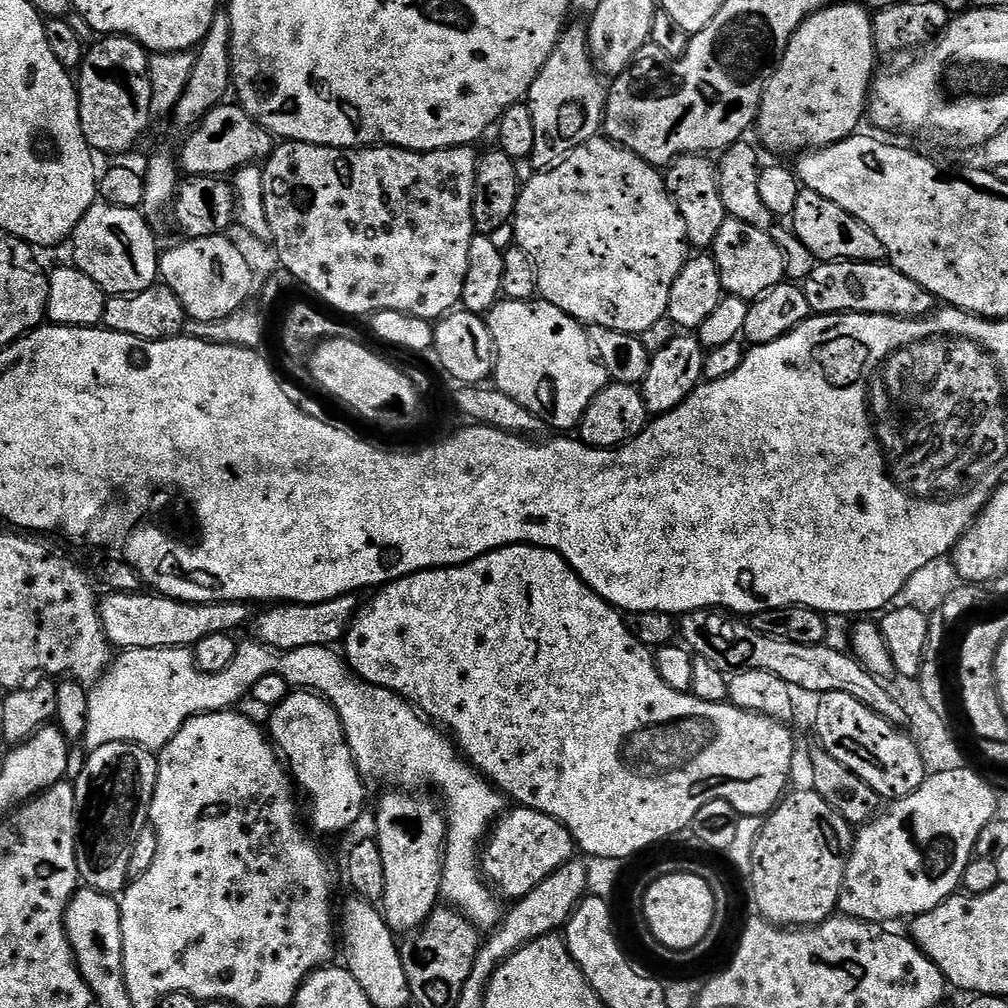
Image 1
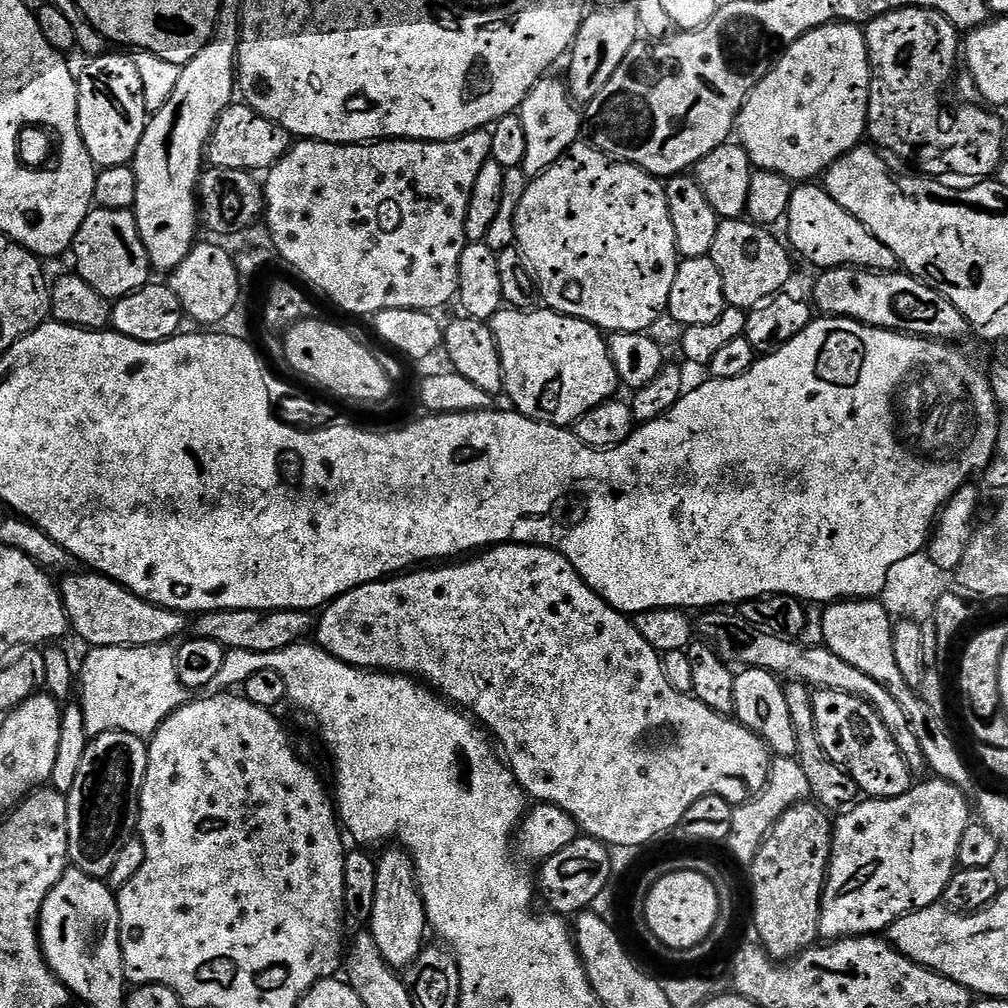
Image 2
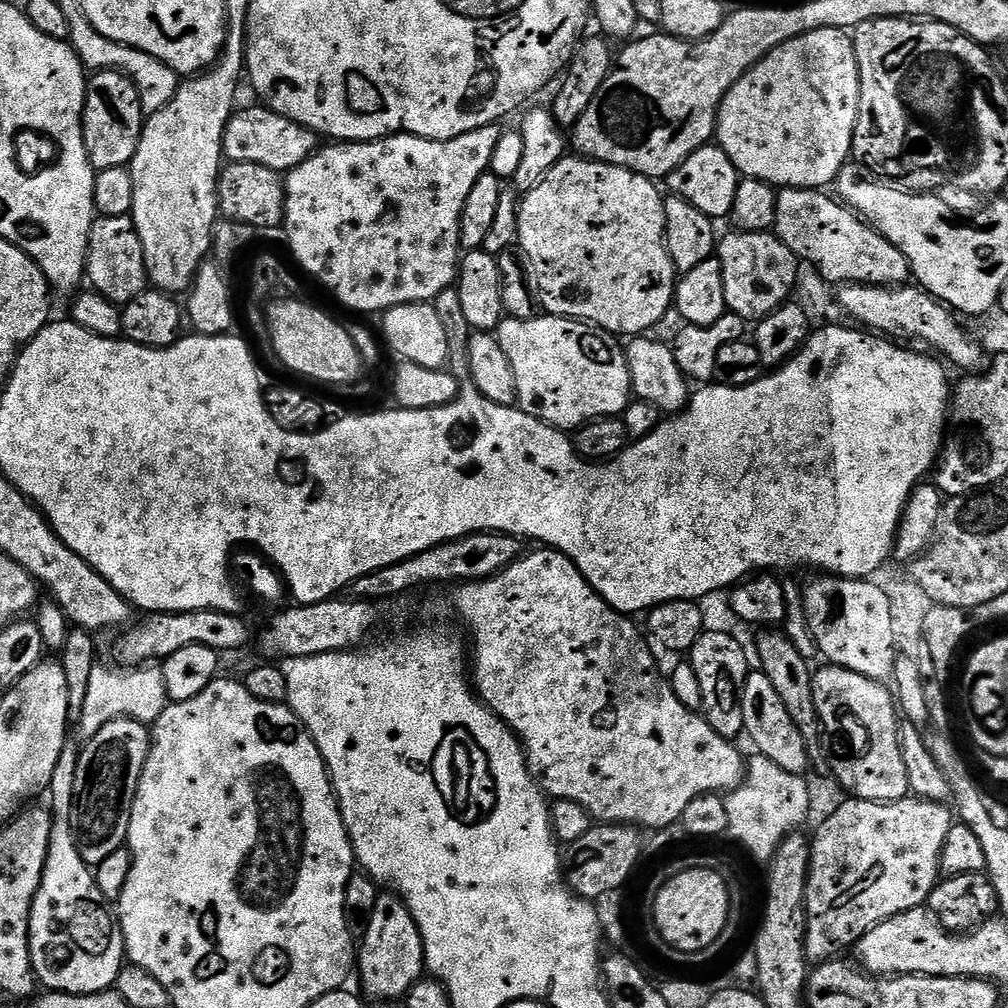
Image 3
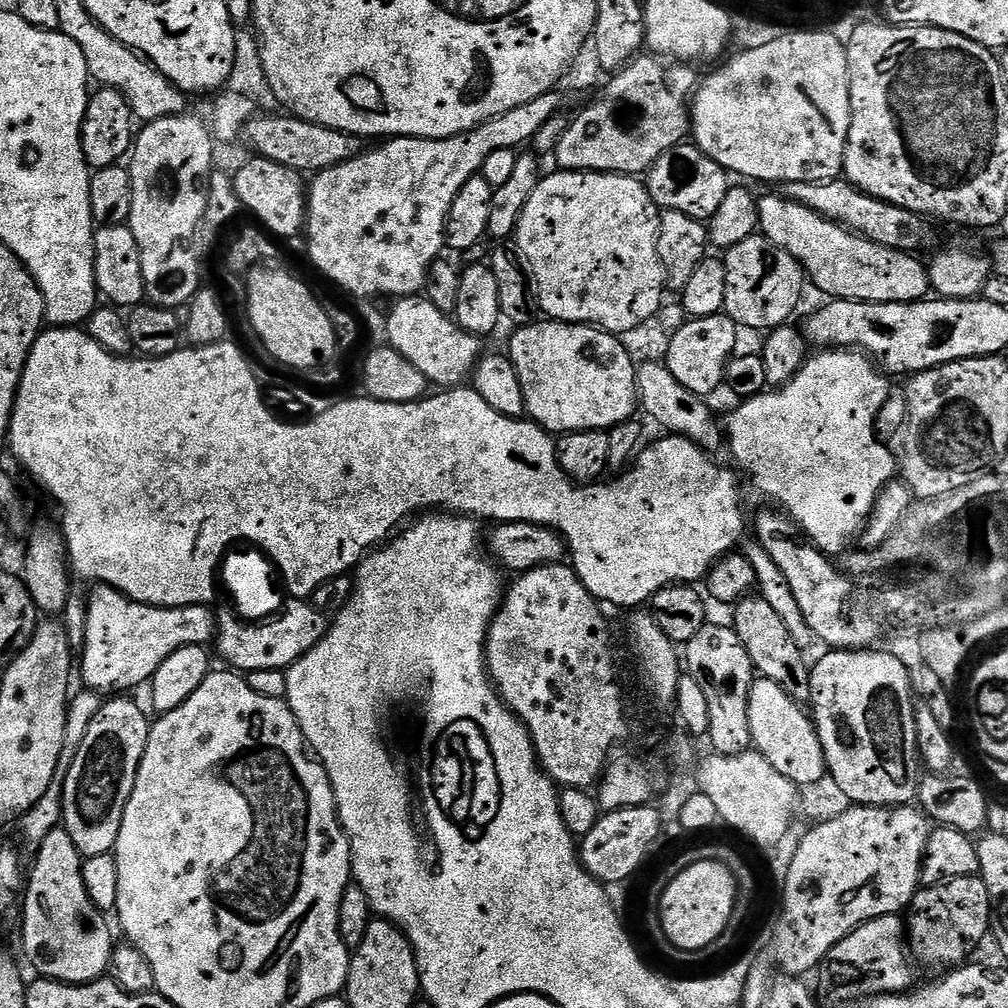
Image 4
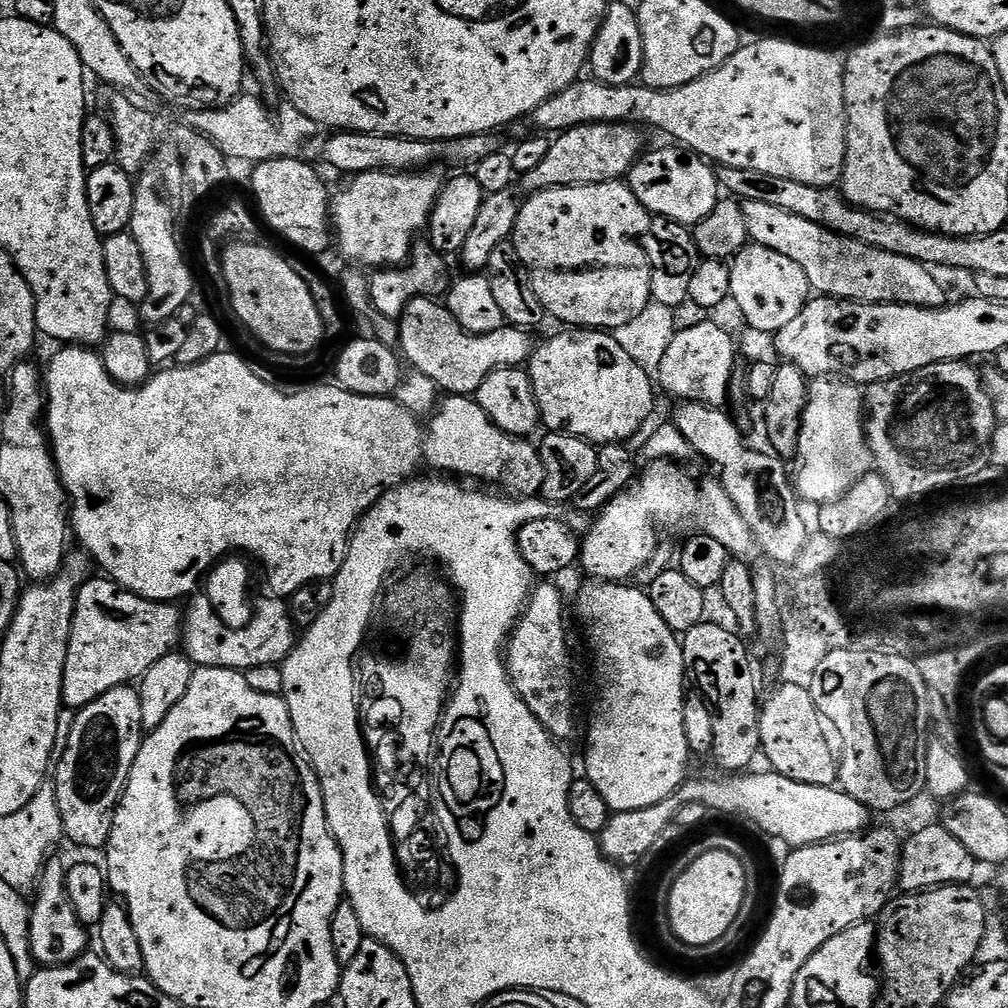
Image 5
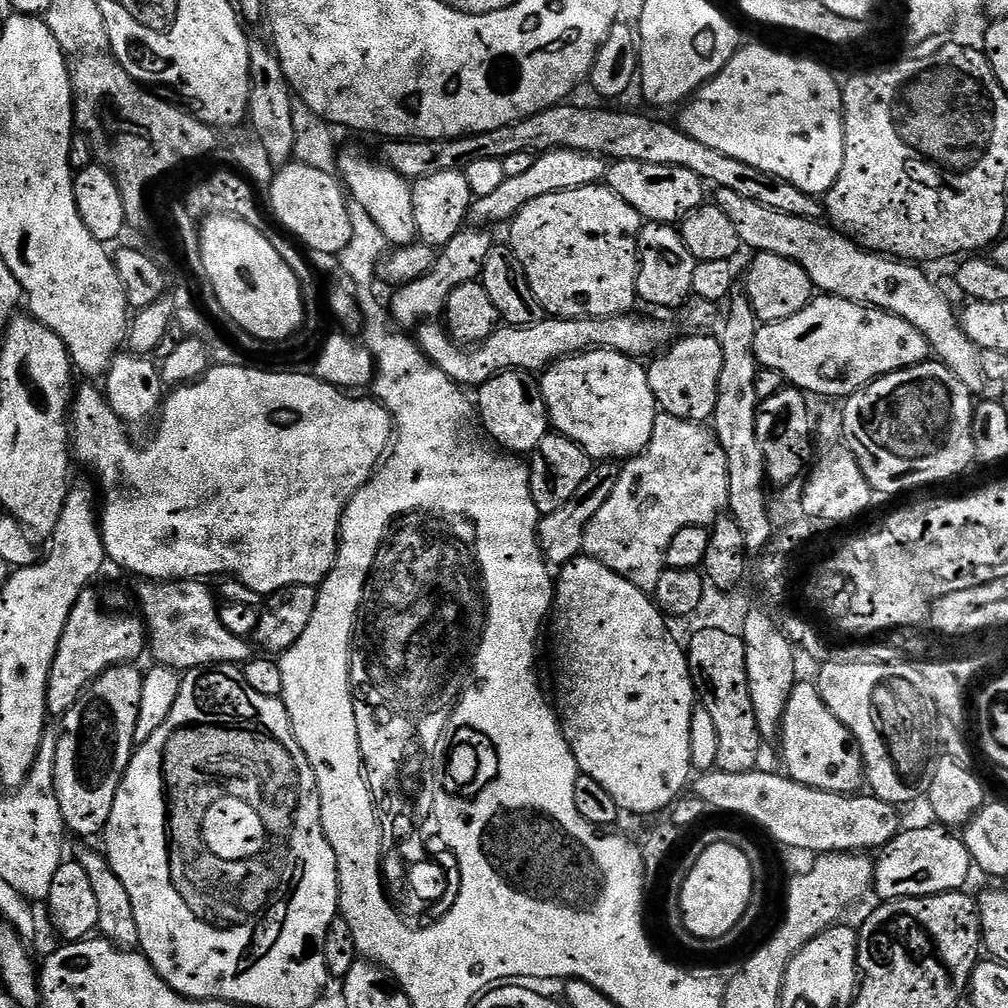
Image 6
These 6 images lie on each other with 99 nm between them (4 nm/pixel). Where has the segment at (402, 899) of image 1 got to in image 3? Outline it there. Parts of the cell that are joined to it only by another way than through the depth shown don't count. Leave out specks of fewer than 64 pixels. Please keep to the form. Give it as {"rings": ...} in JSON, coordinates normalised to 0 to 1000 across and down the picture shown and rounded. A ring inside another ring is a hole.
{"rings":[[[379,887],[371,895],[367,919],[355,937],[355,968],[356,964],[360,987],[373,992],[404,989],[406,982],[422,967],[419,927],[401,894],[392,887]]]}

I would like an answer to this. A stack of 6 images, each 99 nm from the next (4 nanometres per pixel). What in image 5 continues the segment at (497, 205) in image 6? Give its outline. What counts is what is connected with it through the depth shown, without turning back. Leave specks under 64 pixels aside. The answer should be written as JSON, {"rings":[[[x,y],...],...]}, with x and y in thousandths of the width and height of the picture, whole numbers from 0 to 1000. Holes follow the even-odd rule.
{"rings":[[[622,121],[618,123],[578,123],[564,127],[548,139],[542,157],[538,157],[530,169],[519,172],[514,183],[521,187],[521,191],[531,192],[547,187],[573,185],[574,183],[592,183],[602,179],[615,179],[622,176],[630,159],[634,159],[641,144],[635,136],[636,128]]]}

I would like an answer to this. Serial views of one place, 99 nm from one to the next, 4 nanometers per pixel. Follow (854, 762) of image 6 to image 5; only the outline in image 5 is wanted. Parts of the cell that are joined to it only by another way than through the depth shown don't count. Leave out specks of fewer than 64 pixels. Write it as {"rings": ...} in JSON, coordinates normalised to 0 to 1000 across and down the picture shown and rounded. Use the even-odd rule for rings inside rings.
{"rings":[[[775,678],[773,682],[763,688],[762,695],[759,693],[754,703],[754,740],[757,753],[762,753],[761,761],[788,776],[816,782],[826,781],[831,774],[831,746],[830,743],[825,743],[825,738],[821,735],[820,728],[817,727],[819,718],[805,686],[796,681],[779,678]]]}

